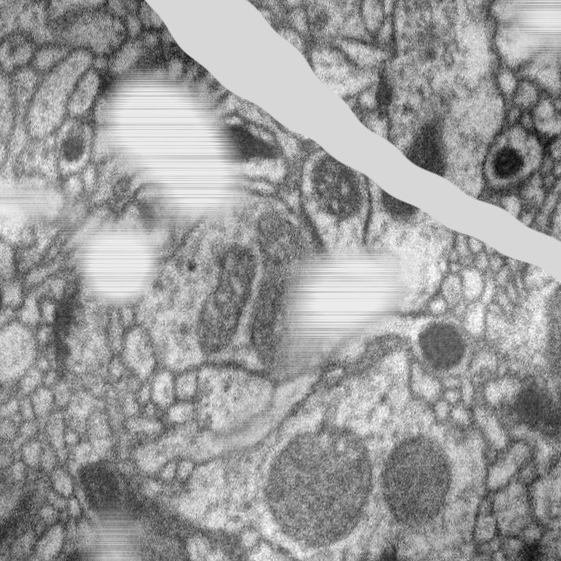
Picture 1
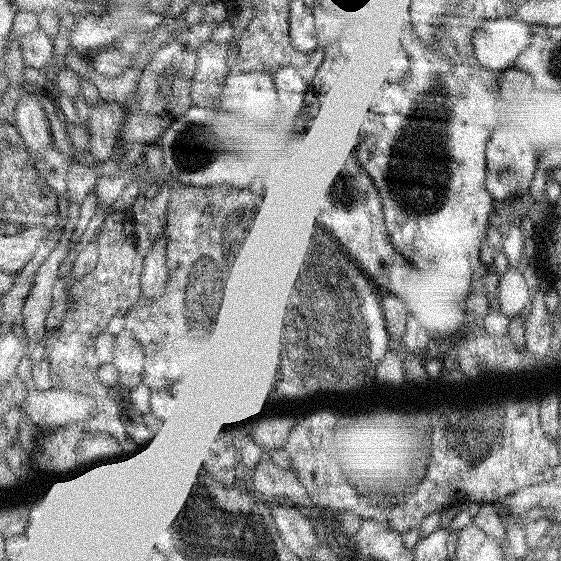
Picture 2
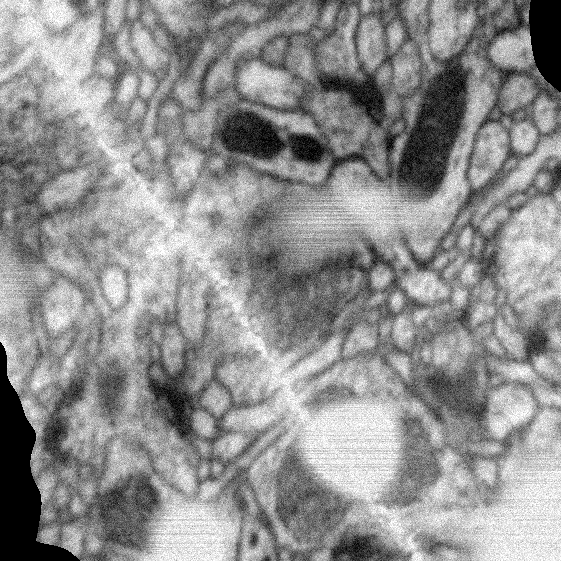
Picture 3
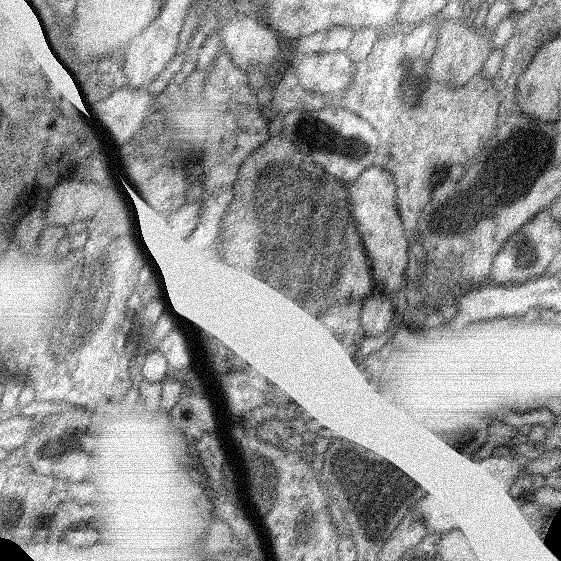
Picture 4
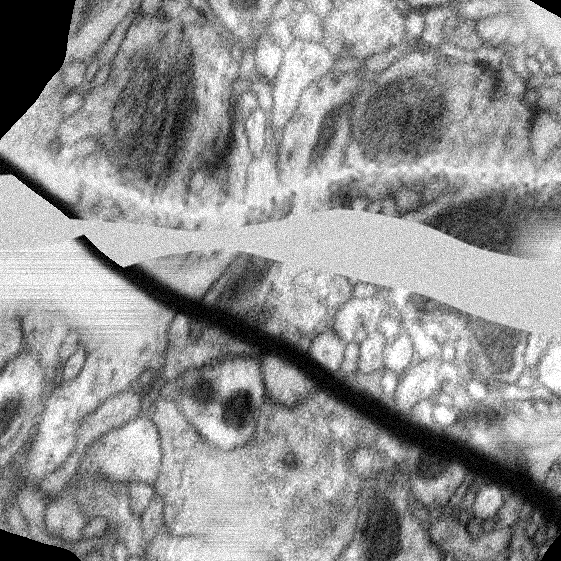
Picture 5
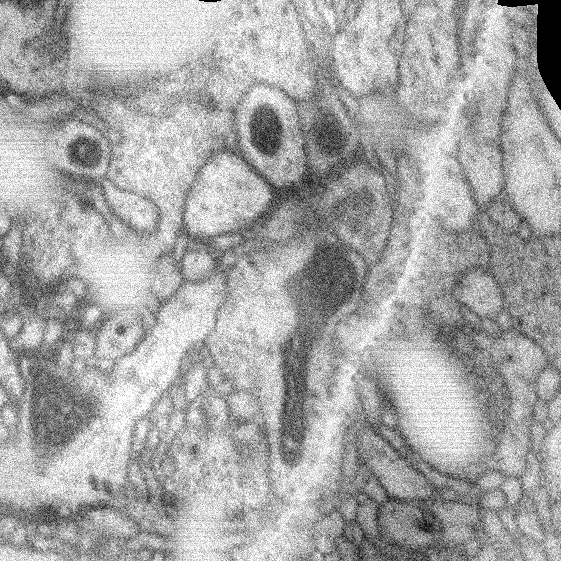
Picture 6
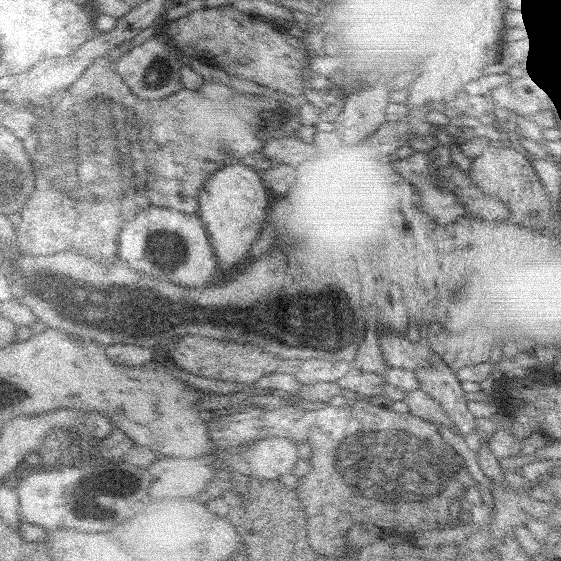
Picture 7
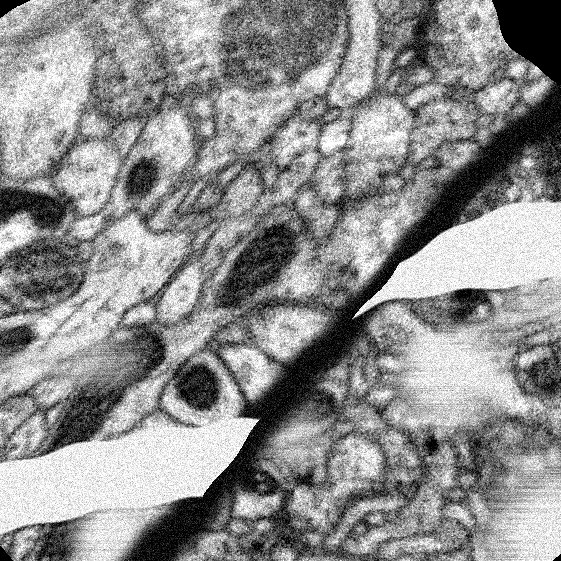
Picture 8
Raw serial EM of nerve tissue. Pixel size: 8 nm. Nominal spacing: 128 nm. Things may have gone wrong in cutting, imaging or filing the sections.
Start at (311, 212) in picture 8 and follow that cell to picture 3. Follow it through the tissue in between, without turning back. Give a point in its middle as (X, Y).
(216, 397)

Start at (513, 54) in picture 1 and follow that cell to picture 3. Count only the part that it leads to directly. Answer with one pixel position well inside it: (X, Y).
(516, 52)

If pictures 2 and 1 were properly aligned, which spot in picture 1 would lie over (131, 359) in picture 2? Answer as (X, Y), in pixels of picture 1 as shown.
(145, 349)

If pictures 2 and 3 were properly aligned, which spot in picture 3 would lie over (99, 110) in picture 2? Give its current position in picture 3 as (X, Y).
(163, 83)

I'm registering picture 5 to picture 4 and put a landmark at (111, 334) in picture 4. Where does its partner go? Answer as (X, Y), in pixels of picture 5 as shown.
(198, 120)

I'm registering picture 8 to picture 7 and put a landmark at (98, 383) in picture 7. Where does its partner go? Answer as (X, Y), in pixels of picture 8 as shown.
(95, 307)

